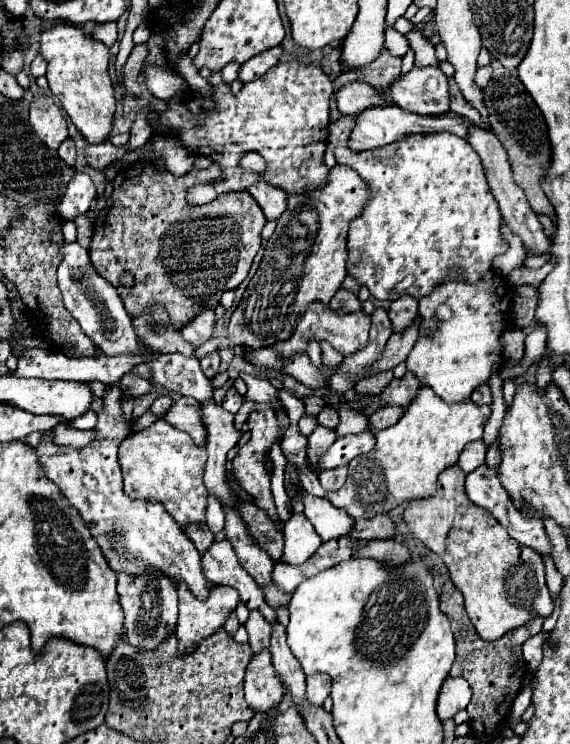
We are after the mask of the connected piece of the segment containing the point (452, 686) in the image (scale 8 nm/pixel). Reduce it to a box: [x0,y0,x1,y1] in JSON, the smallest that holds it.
[436,678,472,720]

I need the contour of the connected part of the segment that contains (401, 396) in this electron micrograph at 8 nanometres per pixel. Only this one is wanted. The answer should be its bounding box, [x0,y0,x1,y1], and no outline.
[380,372,420,408]

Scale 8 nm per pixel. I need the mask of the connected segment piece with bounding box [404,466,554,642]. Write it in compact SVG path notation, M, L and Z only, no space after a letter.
M460 466L446 468L438 478L436 494L410 502L404 510L404 520L410 532L444 560L454 586L464 594L466 612L478 636L492 642L536 616L548 618L554 610L554 600L548 592L544 562L538 552L520 546L488 510L470 504L464 494L464 480L466 474Z

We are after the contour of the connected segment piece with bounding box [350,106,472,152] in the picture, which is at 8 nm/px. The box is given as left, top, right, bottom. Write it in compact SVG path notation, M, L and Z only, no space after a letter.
M374 106L374 108L364 110L358 116L354 130L352 130L352 136L350 136L350 148L356 152L374 150L374 148L382 148L386 144L392 144L396 140L402 140L406 136L412 136L412 134L450 132L450 134L456 134L460 138L468 138L470 126L472 126L472 122L468 118L462 118L454 112L448 112L446 116L418 116L418 114L406 112L404 108L398 108L398 106Z

